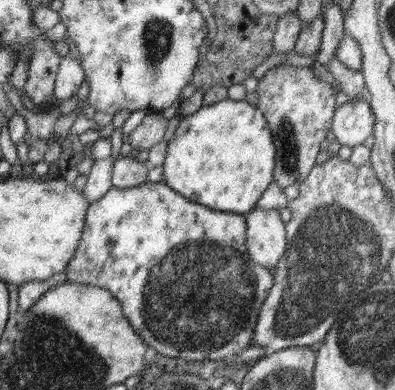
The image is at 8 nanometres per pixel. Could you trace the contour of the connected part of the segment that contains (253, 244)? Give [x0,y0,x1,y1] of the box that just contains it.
[245,209,287,269]

